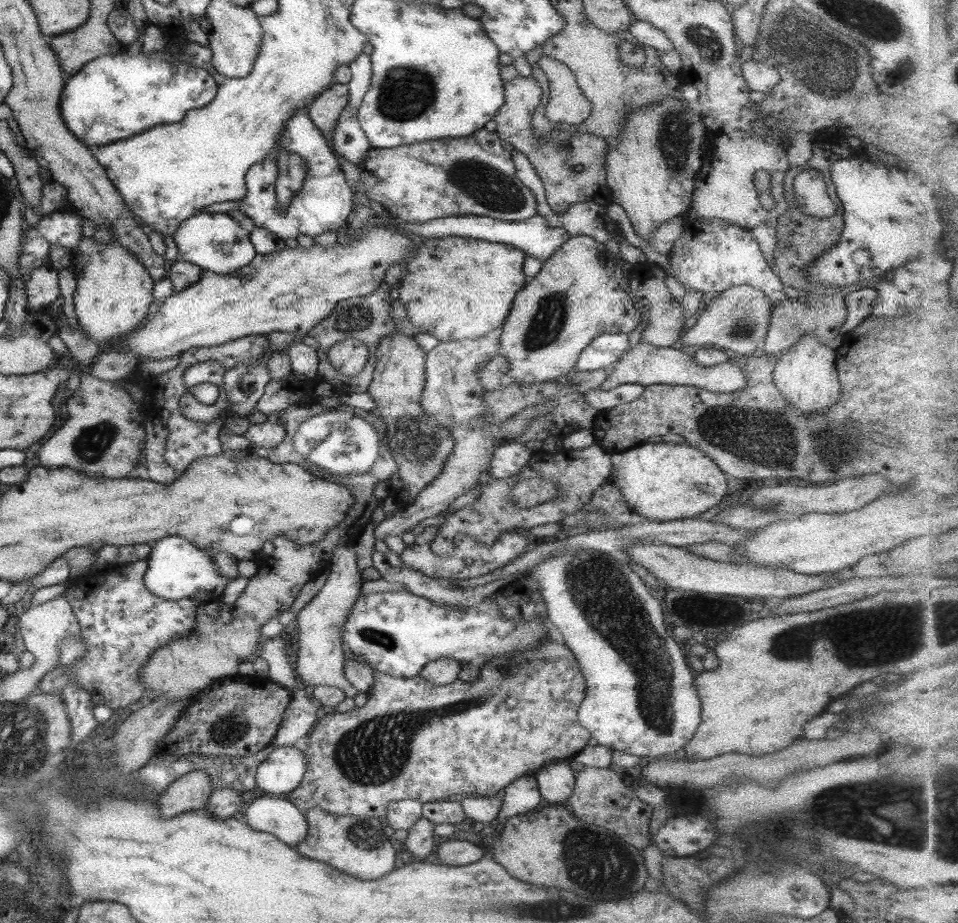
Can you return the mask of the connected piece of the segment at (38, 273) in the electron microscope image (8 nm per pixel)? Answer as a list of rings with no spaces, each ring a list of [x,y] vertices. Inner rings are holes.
[[[35,268],[24,284],[30,310],[42,307],[47,309],[49,304],[60,295],[57,286],[57,270],[54,268]]]

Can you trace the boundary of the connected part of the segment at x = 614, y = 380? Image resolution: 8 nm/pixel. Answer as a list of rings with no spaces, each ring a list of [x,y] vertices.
[[[639,341],[618,361],[611,365],[610,372],[603,373],[605,380],[601,382],[600,390],[612,390],[620,384],[637,384],[641,387],[650,384],[664,384],[674,386],[696,386],[708,392],[736,392],[745,386],[745,375],[741,373],[741,366],[735,356],[721,364],[704,367],[695,363],[694,359],[672,347],[659,348]]]

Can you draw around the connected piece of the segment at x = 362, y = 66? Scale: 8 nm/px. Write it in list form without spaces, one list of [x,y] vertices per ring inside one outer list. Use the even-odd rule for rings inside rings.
[[[360,52],[349,64],[349,82],[346,84],[348,88],[347,108],[356,114],[361,98],[368,89],[369,80],[371,78],[371,63],[367,54]]]

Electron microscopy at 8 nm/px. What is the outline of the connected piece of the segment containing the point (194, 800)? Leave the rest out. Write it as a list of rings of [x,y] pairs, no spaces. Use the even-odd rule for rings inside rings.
[[[193,770],[175,779],[156,801],[156,808],[161,819],[171,819],[186,810],[197,810],[207,805],[212,793],[211,778],[201,772]]]

